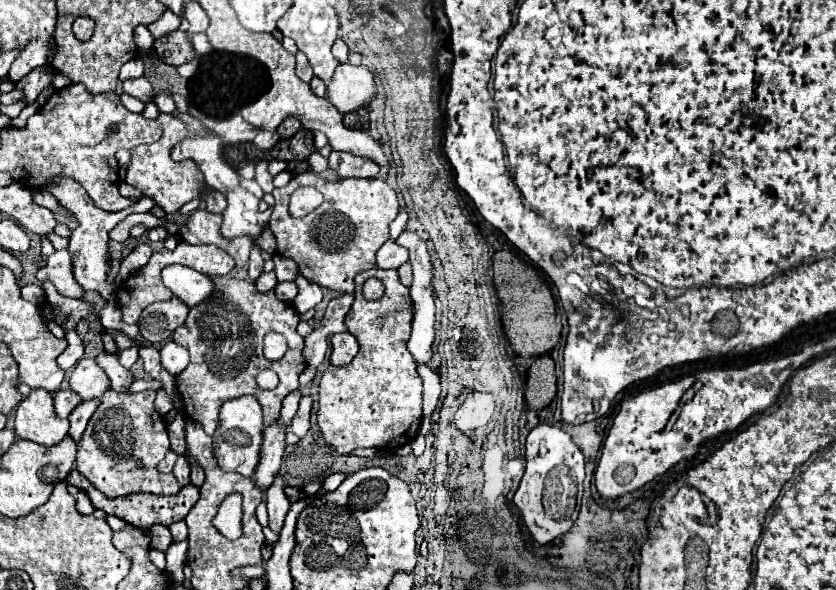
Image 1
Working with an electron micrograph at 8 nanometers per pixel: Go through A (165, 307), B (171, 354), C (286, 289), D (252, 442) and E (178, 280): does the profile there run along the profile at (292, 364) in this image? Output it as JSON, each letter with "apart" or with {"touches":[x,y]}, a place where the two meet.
{"A":{"touches":[181,324]},"B":{"touches":[187,351]},"C":{"touches":[281,299]},"D":{"touches":[236,397]},"E":{"touches":[209,296]}}

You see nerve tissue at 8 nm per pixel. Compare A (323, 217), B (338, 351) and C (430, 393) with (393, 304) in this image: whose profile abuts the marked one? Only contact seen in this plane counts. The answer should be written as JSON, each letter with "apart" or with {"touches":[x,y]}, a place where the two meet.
{"A":{"touches":[360,273]},"B":{"touches":[354,355]},"C":{"touches":[422,388]}}

